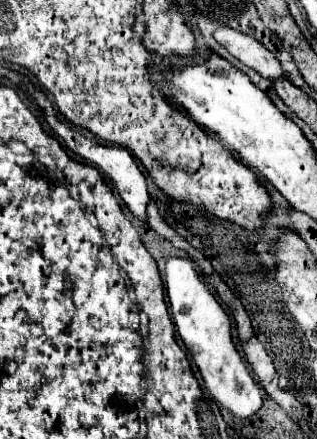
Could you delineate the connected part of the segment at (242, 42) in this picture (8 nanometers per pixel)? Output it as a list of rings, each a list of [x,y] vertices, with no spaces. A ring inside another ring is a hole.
[[[221,28],[221,30],[217,30],[215,40],[221,46],[225,46],[243,64],[247,64],[249,68],[257,70],[263,78],[267,78],[267,80],[279,80],[279,78],[285,76],[285,72],[283,72],[277,56],[271,50],[267,50],[261,42],[257,42],[253,36],[241,34],[237,30]]]

